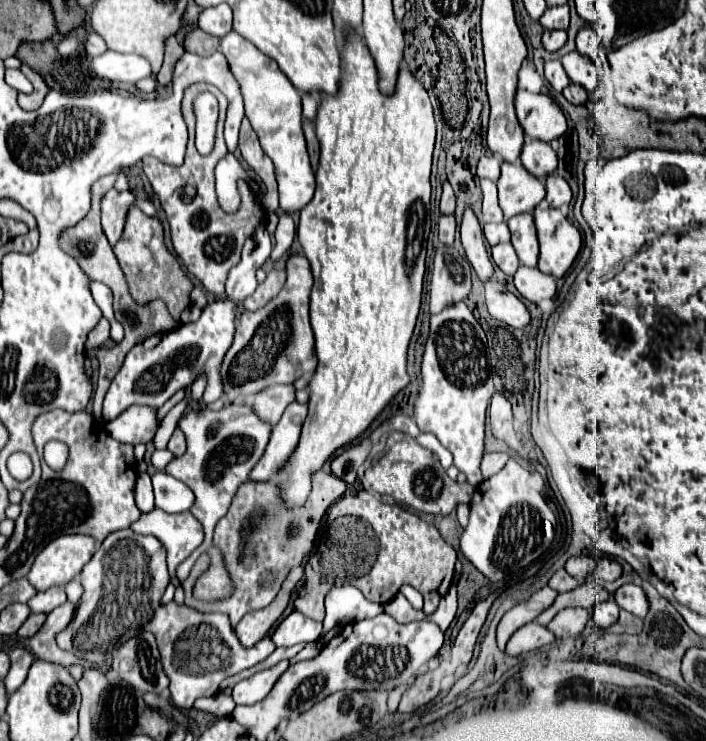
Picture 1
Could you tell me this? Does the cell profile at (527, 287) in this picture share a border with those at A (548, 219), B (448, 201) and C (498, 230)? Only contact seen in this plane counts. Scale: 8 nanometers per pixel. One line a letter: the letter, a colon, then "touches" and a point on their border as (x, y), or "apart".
A: touches (547, 273)
B: apart
C: apart

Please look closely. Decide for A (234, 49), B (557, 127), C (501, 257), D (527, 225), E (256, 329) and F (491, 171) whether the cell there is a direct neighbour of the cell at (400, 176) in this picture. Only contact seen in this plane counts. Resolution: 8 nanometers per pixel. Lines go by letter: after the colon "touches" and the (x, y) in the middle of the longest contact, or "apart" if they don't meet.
A: touches (313, 193)
B: apart
C: apart
D: apart
E: touches (309, 312)
F: apart

